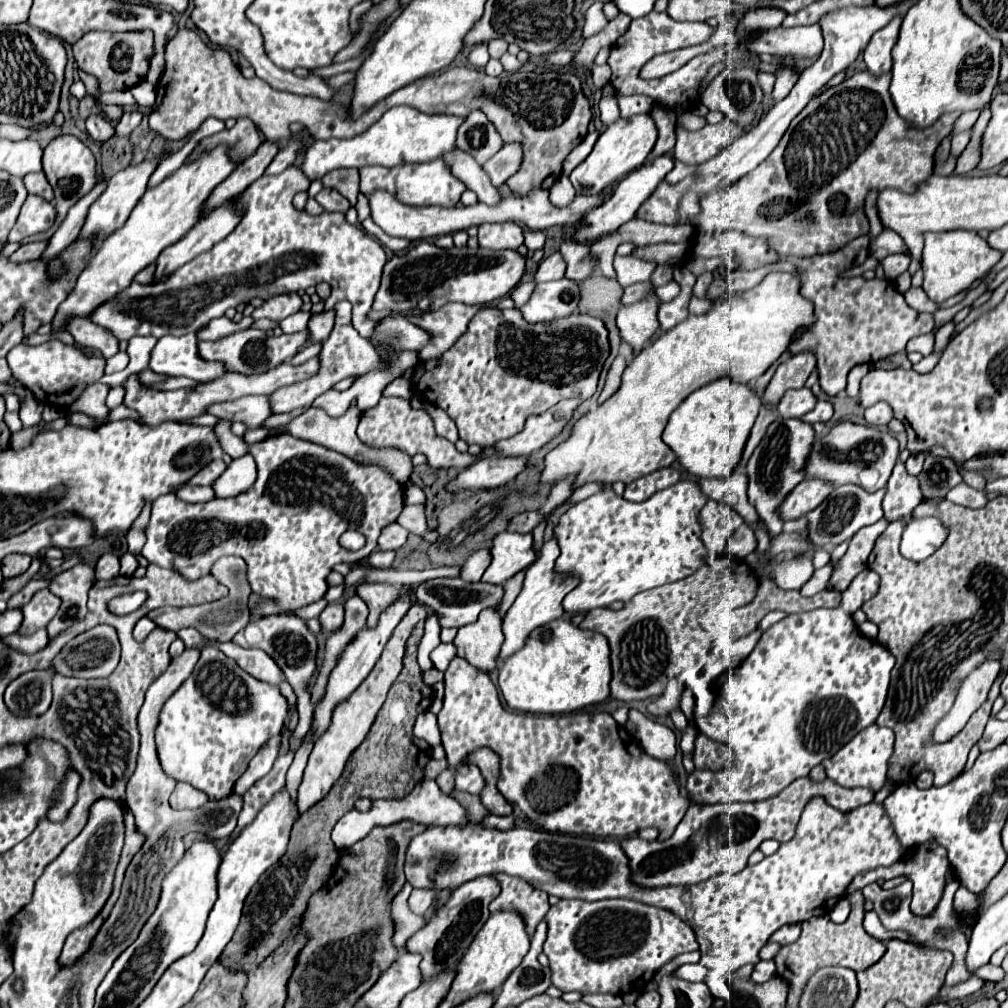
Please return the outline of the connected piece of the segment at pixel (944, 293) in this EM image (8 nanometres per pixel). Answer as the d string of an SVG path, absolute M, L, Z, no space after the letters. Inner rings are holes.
M947 231L947 233L927 233L923 247L923 291L935 303L943 303L949 297L969 289L977 279L983 279L989 269L1001 259L1003 253L991 249L985 239L975 231Z

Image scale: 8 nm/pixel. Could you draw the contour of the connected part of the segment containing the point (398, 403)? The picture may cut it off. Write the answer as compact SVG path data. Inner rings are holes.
M381 397L381 401L361 413L361 421L357 427L357 437L369 447L393 447L407 455L423 453L427 457L427 465L433 469L449 469L449 467L469 467L477 461L477 457L465 453L461 455L451 441L445 437L437 437L433 429L431 417L423 409L413 409L407 399L399 397Z

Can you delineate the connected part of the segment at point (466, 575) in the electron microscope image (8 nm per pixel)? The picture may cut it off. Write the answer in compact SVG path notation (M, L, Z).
M483 545L481 549L477 549L475 553L471 553L471 557L467 559L467 563L463 565L463 575L461 579L465 581L481 581L487 565L491 563L491 553L489 553L489 547Z

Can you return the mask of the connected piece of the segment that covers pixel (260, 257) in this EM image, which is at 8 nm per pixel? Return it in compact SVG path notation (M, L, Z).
M295 165L285 169L279 175L263 175L253 185L249 185L239 199L243 213L241 223L219 243L215 243L209 251L199 255L197 259L189 261L181 269L173 273L173 277L153 283L153 285L139 285L131 283L123 293L117 293L111 297L111 301L105 301L91 313L91 321L95 325L103 325L109 333L115 333L119 341L129 341L135 335L153 335L153 337L165 337L165 335L187 335L195 333L199 327L207 325L207 321L225 315L229 307L237 307L241 303L249 303L253 297L263 295L261 299L269 299L281 293L291 293L299 289L307 289L311 285L317 285L321 281L331 285L329 302L325 302L325 311L332 310L335 303L341 299L347 299L353 305L353 327L359 331L361 337L369 339L375 333L377 321L369 319L369 311L373 305L373 297L379 289L381 281L381 269L387 261L383 247L379 241L375 241L371 235L363 233L357 225L349 225L345 221L343 213L321 213L319 217L311 217L305 211L297 211L291 205L291 199L301 191L307 191L310 181Z

